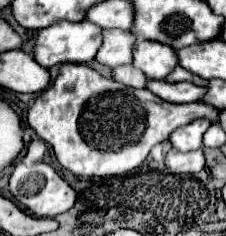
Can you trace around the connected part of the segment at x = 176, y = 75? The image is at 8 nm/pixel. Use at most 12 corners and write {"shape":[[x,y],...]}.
{"shape":[[180,66],[166,76],[168,82],[192,82],[204,86],[208,80],[182,70]]}

